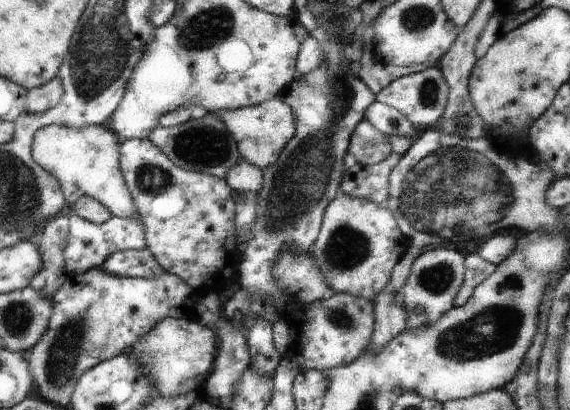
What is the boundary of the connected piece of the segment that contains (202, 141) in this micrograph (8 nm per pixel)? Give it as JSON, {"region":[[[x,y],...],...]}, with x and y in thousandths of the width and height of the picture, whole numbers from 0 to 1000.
{"region":[[[365,273],[354,288],[335,288],[321,305],[289,310],[279,305],[265,324],[261,339],[274,351],[309,405],[333,420],[356,420],[388,437],[396,437],[398,422],[419,393],[423,371],[418,346],[404,322],[388,283]]]}

